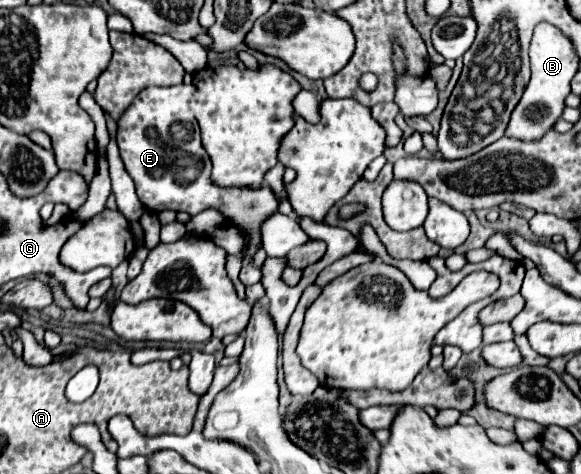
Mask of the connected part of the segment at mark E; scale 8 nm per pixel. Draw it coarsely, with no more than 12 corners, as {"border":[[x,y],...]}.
{"border":[[192,84],[146,86],[118,148],[152,212],[220,210],[252,256],[278,210],[268,186],[216,188]]}

